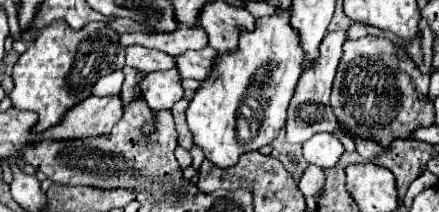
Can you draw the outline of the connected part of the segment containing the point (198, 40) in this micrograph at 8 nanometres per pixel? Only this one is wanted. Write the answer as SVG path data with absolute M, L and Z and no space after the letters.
M178 27L176 31L170 33L132 33L132 35L122 35L122 45L142 45L142 47L152 47L160 49L172 57L182 55L188 49L202 49L208 45L206 31L202 27Z

